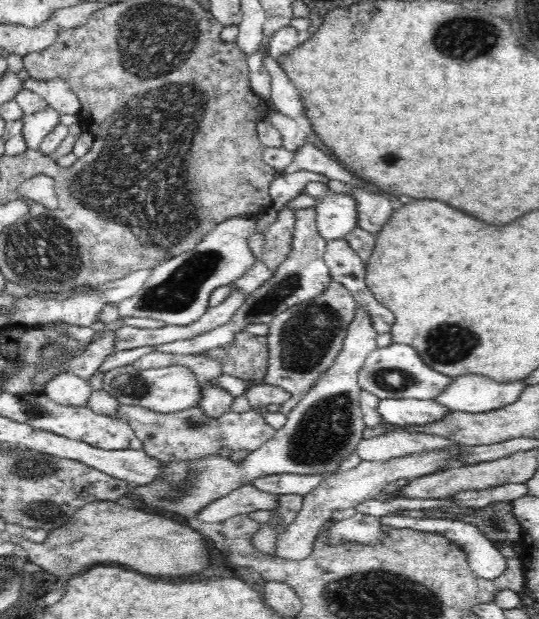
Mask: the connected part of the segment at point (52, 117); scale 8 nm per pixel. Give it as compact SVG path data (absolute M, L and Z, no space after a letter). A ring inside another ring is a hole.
M48 107L45 111L23 117L24 127L21 134L24 135L28 149L39 150L40 143L44 141L46 135L59 125L60 116L56 110Z

